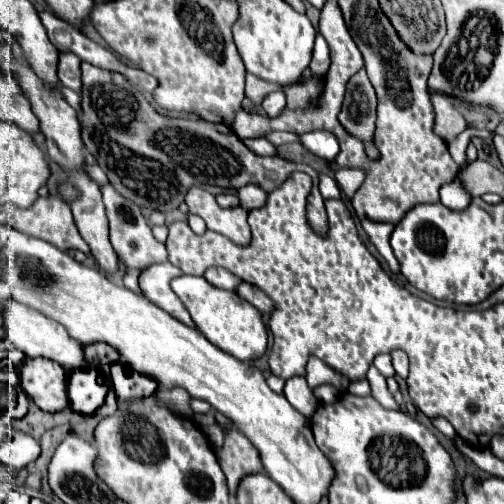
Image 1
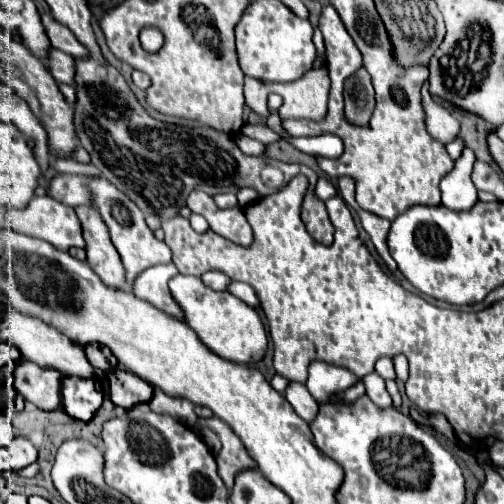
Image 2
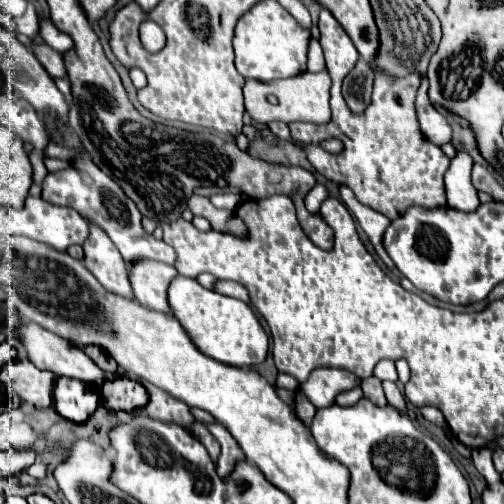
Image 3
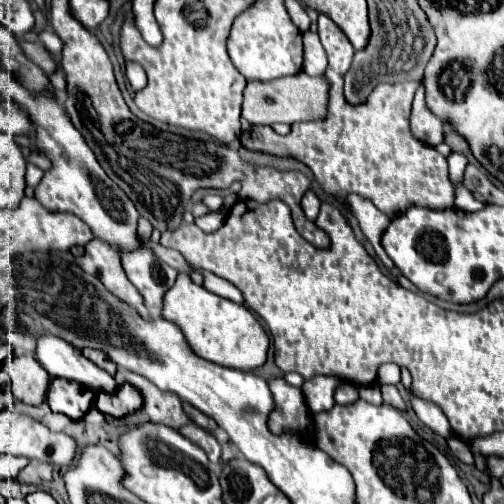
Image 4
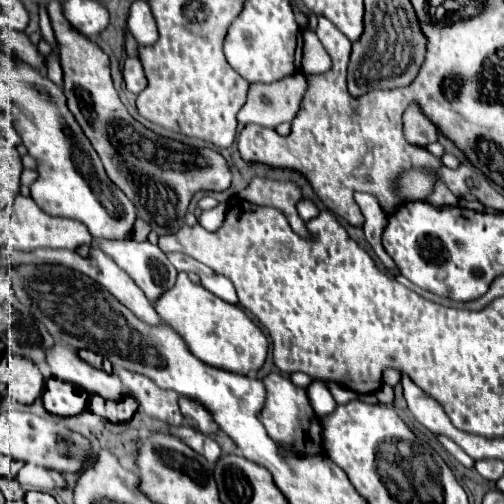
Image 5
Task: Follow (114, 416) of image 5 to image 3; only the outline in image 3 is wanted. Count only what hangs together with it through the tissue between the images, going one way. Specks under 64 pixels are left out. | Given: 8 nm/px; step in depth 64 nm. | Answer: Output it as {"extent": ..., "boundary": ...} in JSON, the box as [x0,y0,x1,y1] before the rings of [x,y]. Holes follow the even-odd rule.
{"extent":[102,376,148,412],"boundary":[[[118,376],[112,382],[104,384],[102,392],[102,406],[112,412],[134,412],[148,402],[144,386],[124,376]]]}

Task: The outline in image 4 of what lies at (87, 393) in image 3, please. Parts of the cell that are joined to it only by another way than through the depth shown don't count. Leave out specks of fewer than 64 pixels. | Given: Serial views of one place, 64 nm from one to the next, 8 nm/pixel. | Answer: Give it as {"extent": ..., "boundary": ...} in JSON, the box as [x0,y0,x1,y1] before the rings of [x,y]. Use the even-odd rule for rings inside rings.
{"extent":[46,378,96,420],"boundary":[[[54,378],[50,382],[48,394],[46,394],[46,402],[50,410],[66,414],[72,420],[82,418],[92,406],[94,398],[96,398],[96,392],[92,392],[90,388],[84,388],[82,384],[76,384],[72,380],[60,380],[60,378]]]}

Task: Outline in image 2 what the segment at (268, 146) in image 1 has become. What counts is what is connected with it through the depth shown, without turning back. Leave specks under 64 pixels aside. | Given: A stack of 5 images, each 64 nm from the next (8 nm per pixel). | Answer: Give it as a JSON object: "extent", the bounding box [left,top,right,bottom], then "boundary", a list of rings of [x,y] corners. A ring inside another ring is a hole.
{"extent":[236,133,266,156],"boundary":[[[242,133],[236,137],[236,143],[242,152],[252,156],[262,156],[266,148],[261,142],[248,138],[248,136]]]}

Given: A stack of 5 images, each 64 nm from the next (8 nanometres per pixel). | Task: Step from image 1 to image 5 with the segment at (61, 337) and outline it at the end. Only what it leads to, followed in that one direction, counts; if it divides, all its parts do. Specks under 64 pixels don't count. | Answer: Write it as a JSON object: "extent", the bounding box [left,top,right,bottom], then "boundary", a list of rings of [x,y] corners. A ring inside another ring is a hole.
{"extent":[48,342,126,402],"boundary":[[[56,342],[54,348],[48,350],[48,366],[54,378],[60,378],[70,384],[78,384],[90,394],[98,394],[104,400],[120,402],[126,396],[126,390],[118,376],[106,374],[102,370],[84,364],[76,352],[68,350],[62,342]]]}

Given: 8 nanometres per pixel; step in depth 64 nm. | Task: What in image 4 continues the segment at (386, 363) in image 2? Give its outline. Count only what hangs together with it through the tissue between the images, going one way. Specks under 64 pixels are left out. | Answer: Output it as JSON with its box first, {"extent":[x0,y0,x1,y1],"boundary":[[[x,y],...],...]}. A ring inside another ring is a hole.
{"extent":[378,364,400,384],"boundary":[[[382,364],[378,370],[380,384],[398,384],[400,382],[400,368],[396,364]]]}

